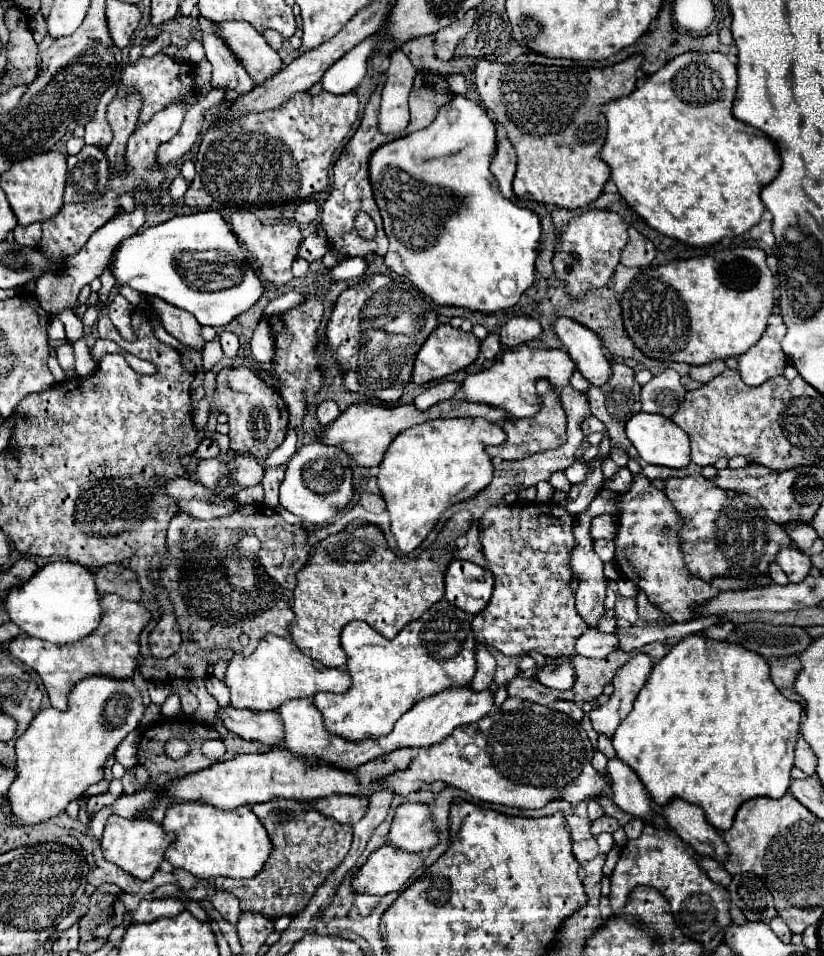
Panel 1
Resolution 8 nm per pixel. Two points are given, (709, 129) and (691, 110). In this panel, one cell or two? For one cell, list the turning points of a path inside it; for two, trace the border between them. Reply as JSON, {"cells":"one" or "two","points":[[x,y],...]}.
{"cells":"one","points":[[695,126]]}

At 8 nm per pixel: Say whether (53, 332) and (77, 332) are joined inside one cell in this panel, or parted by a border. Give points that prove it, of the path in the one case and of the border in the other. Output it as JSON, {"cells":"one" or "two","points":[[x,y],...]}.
{"cells":"two","points":[[57,316],[57,318],[62,321],[62,324],[64,324],[66,338]]}

